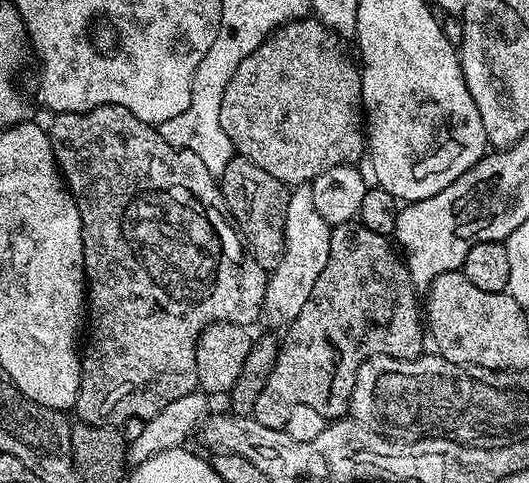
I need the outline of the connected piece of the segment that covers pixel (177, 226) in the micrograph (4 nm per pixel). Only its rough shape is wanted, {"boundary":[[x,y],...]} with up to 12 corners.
{"boundary":[[125,106],[60,112],[81,214],[74,415],[199,388],[268,273],[217,177]]}

